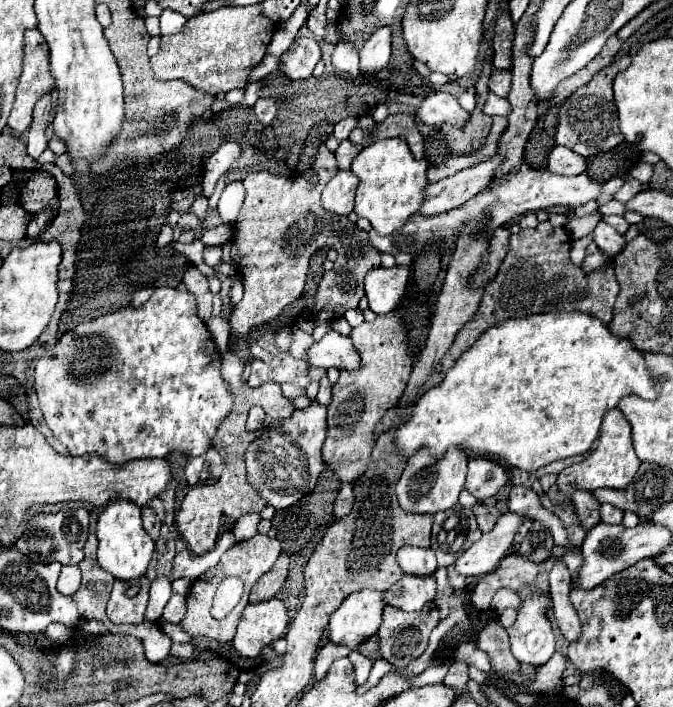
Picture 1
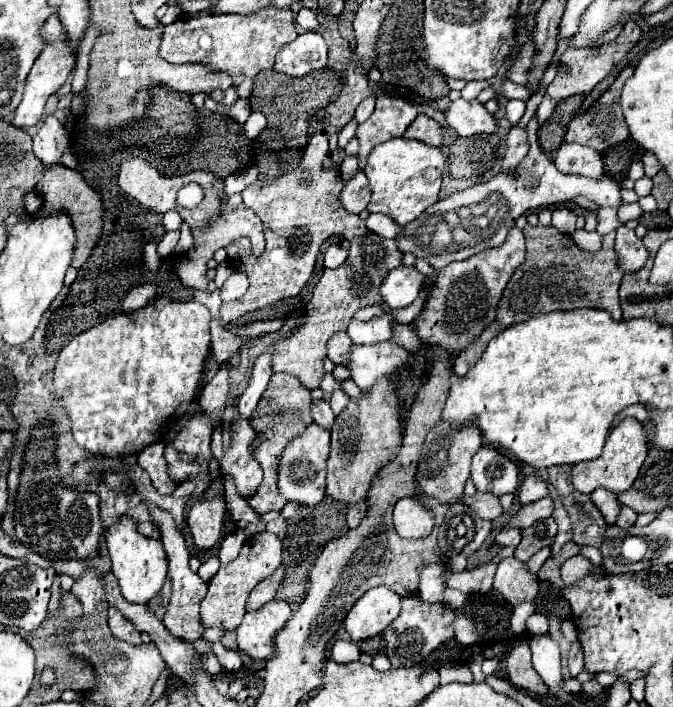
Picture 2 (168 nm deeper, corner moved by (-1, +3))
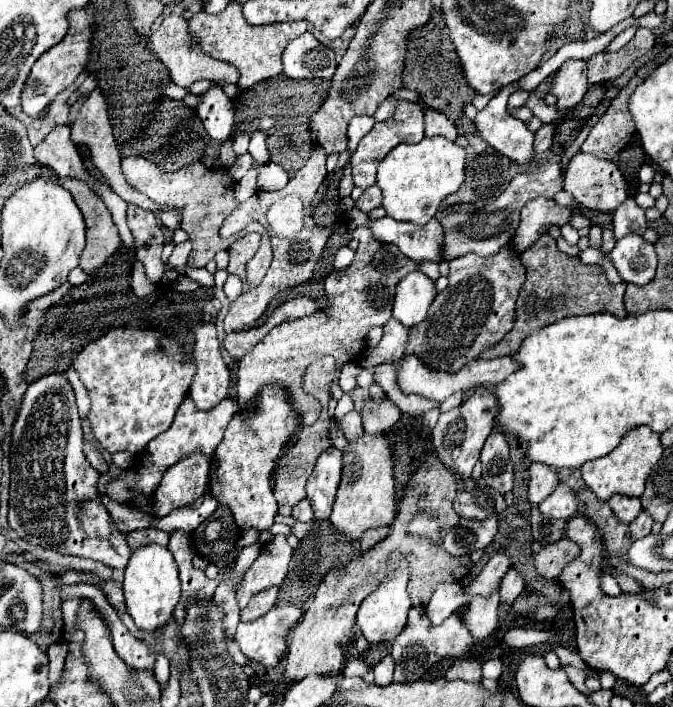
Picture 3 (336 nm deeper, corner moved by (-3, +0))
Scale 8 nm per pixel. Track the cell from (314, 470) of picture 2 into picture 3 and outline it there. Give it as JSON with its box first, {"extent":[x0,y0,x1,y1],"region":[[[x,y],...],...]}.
{"extent":[306,448,342,520],"region":[[[330,448],[322,452],[314,472],[306,484],[308,500],[312,502],[314,516],[320,520],[328,520],[332,514],[332,504],[336,498],[336,488],[340,484],[340,468],[342,468],[342,452]]]}

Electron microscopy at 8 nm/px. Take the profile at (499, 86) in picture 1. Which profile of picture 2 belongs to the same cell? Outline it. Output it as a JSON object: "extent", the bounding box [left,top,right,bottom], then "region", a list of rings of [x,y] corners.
{"extent":[500,79,530,101],"region":[[[506,79],[506,81],[502,83],[500,95],[506,97],[506,99],[522,99],[522,101],[526,101],[526,99],[530,97],[530,89],[526,89],[524,85],[516,85],[516,83],[512,83],[510,79]]]}

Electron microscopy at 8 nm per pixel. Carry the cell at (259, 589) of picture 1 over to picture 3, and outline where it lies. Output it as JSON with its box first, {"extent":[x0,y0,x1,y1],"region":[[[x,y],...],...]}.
{"extent":[240,588,278,622],"region":[[[268,588],[268,590],[252,596],[248,606],[240,614],[240,622],[250,622],[250,620],[256,620],[256,618],[264,616],[270,608],[274,608],[276,596],[278,596],[278,588]]]}

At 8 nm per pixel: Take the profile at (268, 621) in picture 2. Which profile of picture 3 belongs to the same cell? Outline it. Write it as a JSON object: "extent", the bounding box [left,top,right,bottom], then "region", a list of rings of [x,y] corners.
{"extent":[234,606,302,668],"region":[[[276,606],[262,618],[240,622],[234,638],[250,660],[272,668],[286,656],[288,632],[300,618],[302,610],[298,606]]]}

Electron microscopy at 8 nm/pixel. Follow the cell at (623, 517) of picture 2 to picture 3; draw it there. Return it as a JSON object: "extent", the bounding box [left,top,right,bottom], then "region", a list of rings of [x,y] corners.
{"extent":[630,512,654,540],"region":[[[642,512],[632,524],[630,524],[630,532],[632,532],[632,540],[638,540],[638,538],[644,538],[650,534],[652,530],[652,524],[654,524],[654,518],[648,516],[648,512]]]}

